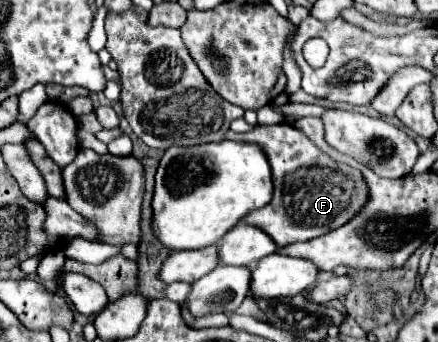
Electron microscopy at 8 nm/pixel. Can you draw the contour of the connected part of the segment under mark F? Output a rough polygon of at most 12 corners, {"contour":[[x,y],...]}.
{"contour":[[283,122],[227,132],[261,146],[273,198],[243,218],[277,246],[343,226],[357,168]]}

